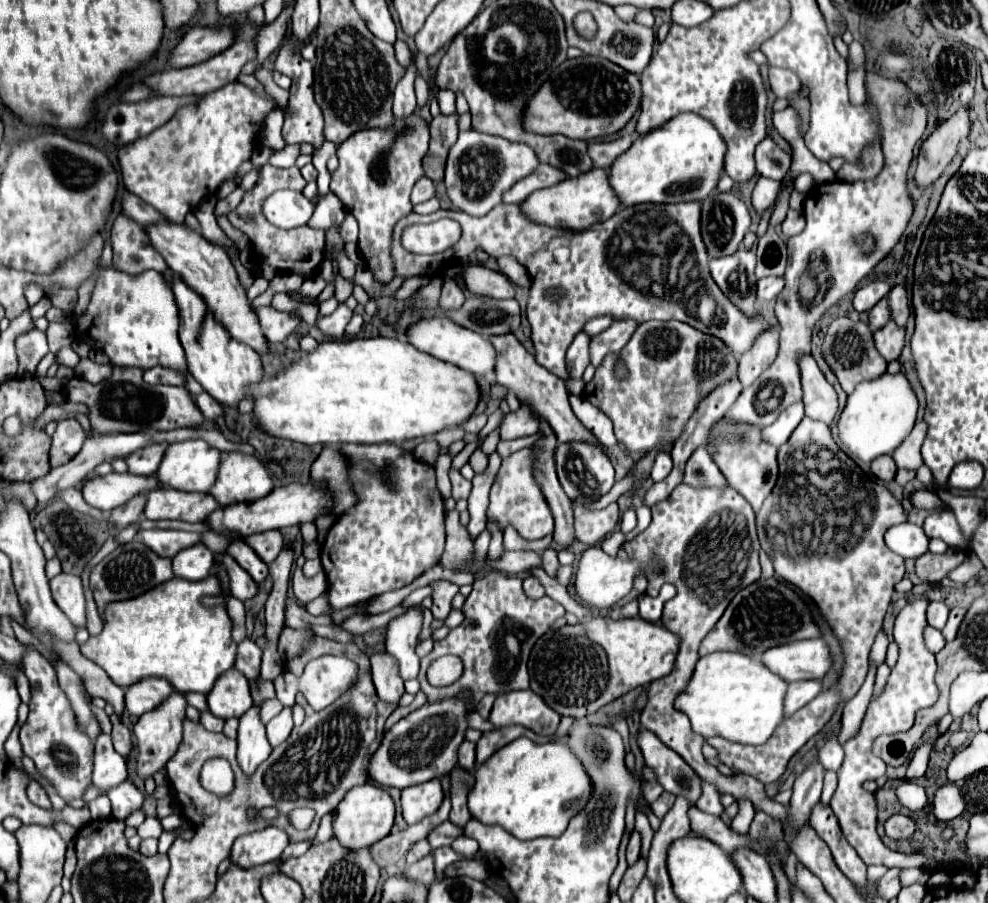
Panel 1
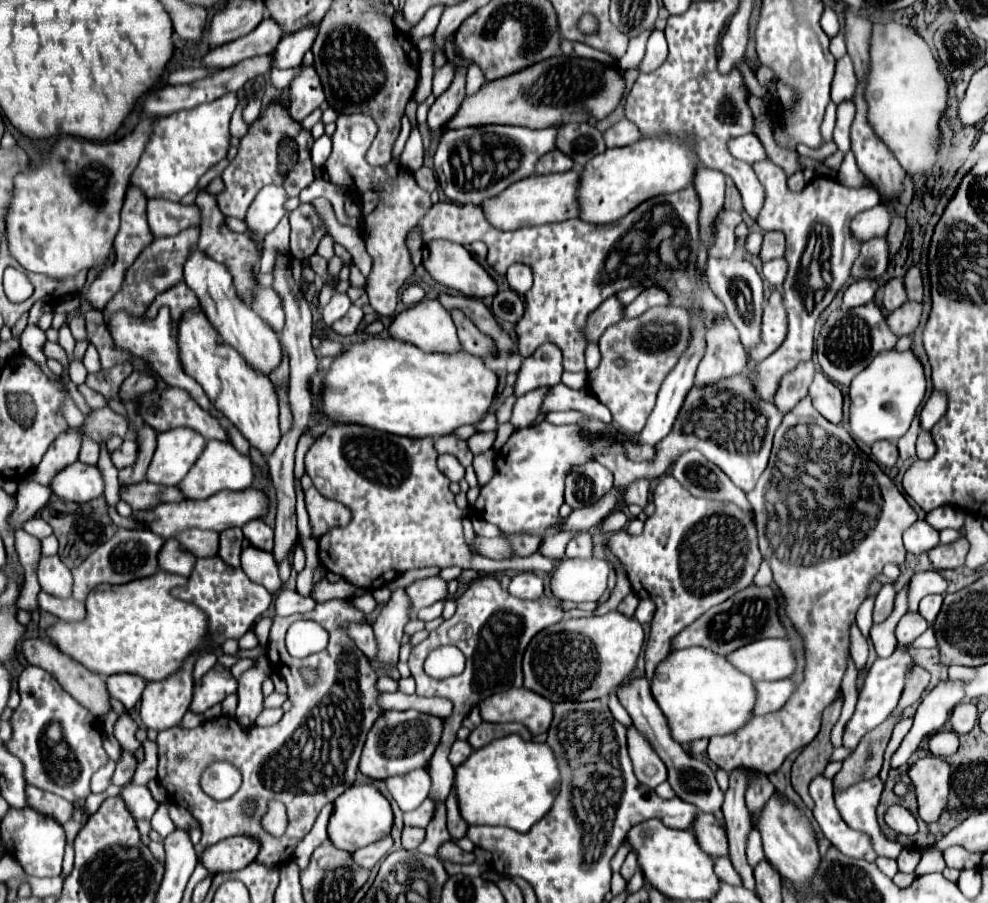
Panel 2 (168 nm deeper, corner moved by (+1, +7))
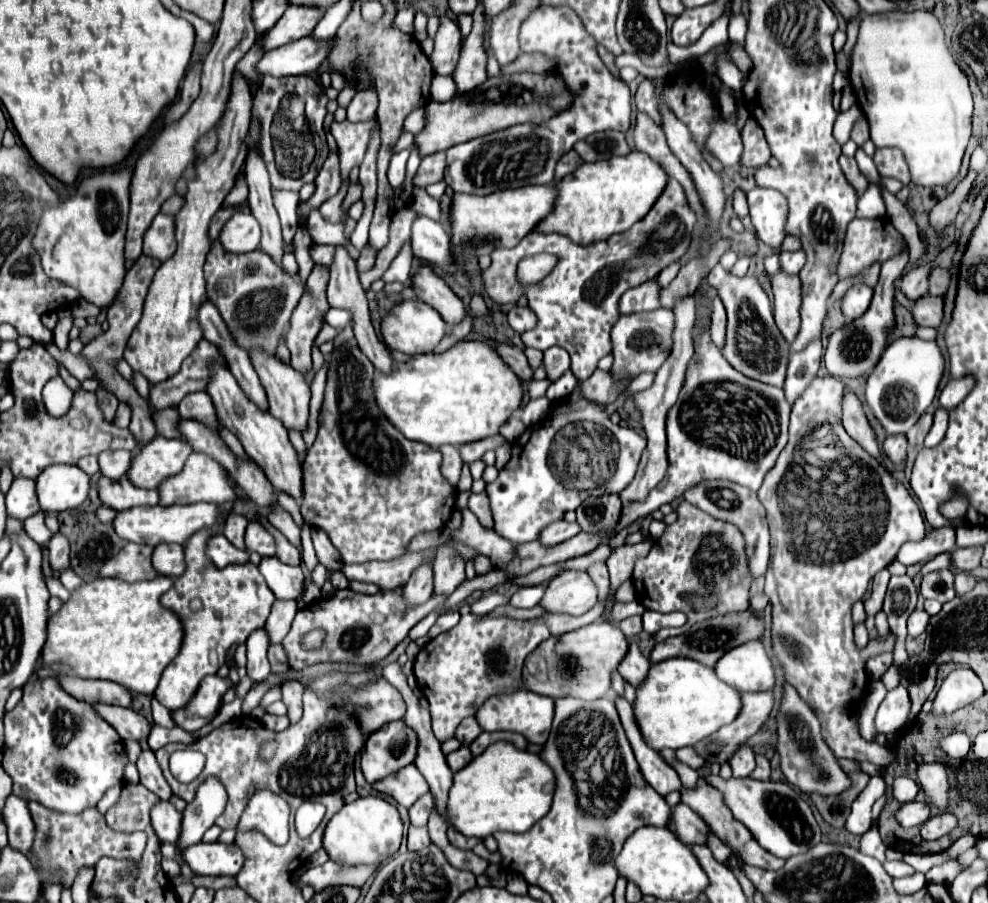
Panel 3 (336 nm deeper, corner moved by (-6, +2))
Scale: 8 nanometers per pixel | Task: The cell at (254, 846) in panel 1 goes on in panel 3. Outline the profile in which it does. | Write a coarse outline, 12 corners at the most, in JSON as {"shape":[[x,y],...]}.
{"shape":[[196,844],[182,856],[200,876],[236,876],[236,844]]}

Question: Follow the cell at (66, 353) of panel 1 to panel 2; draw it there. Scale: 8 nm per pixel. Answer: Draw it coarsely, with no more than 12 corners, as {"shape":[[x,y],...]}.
{"shape":[[71,359],[69,375],[75,385],[83,385],[87,369]]}

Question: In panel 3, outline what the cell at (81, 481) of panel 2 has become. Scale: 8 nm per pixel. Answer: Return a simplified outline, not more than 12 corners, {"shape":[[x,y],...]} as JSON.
{"shape":[[48,466],[36,478],[44,512],[80,506],[90,476],[78,466]]}

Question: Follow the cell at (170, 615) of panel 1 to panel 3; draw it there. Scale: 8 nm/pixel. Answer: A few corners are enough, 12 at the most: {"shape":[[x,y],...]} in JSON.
{"shape":[[168,576],[98,578],[48,618],[44,664],[154,694],[182,620]]}

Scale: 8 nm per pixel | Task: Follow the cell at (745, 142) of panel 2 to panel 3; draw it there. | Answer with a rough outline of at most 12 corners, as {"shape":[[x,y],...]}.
{"shape":[[716,126],[708,150],[724,166],[740,164],[744,144],[736,126]]}

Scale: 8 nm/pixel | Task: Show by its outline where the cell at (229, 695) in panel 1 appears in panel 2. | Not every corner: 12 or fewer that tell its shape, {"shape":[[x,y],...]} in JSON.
{"shape":[[217,663],[195,681],[189,711],[209,707],[237,691],[237,679]]}

